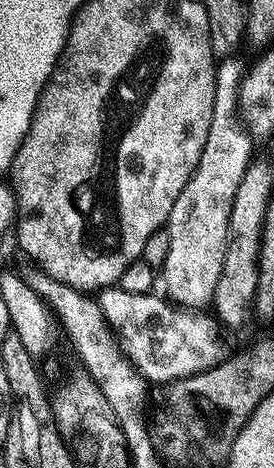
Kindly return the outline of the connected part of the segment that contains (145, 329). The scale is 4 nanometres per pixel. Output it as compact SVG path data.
M121 287L103 290L98 300L108 324L118 332L121 344L123 341L132 365L153 384L166 385L206 372L228 355L221 322L211 314L184 310L156 293L132 295Z

